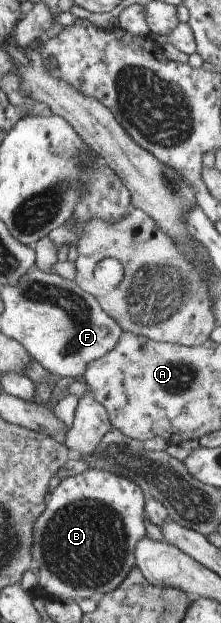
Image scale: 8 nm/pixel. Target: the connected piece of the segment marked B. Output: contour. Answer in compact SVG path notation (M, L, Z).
M89 468L79 475L71 475L63 481L60 481L59 485L47 495L45 499L44 511L37 517L33 529L33 544L31 547L31 556L33 561L37 561L39 569L37 569L37 590L43 593L49 598L55 598L62 600L64 598L73 599L75 603L89 598L92 602L97 602L105 595L105 593L111 592L123 579L127 576L127 573L134 567L134 558L132 555L135 543L142 539L146 532L143 526L143 518L145 518L144 507L145 496L141 492L141 489L129 478L113 474L109 470L97 470L96 468Z

